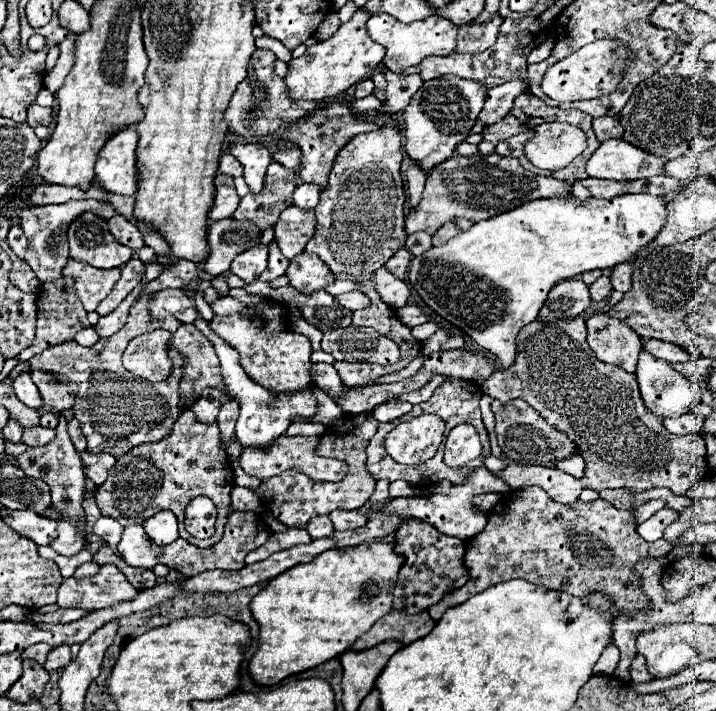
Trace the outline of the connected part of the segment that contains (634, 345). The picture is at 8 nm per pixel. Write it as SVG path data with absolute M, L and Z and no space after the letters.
M594 314L586 320L588 344L598 360L616 364L626 372L636 372L636 358L642 350L640 336L622 320L608 314Z

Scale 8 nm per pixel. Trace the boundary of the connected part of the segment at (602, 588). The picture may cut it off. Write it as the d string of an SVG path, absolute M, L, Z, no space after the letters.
M538 486L504 494L488 514L486 528L466 542L464 564L468 564L468 584L448 592L428 612L434 620L440 620L448 608L466 602L488 586L512 578L524 578L532 584L580 598L600 592L616 604L618 612L642 612L650 608L650 600L642 594L634 566L644 558L668 556L672 544L668 540L646 542L636 532L636 526L630 510L618 510L602 498L594 502L576 500L572 504L558 504Z

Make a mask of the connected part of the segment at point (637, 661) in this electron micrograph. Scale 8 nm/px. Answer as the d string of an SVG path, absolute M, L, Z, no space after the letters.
M640 654L634 658L634 662L630 666L630 674L632 674L632 682L638 682L638 684L654 680L652 674L648 672L648 668L646 668L646 658L640 656Z

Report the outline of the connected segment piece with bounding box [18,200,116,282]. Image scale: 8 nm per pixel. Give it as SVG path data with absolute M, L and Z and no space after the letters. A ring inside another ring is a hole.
M72 200L72 202L64 202L64 204L44 204L44 206L28 206L22 208L18 214L18 226L24 230L24 236L28 240L28 248L24 254L24 260L28 262L28 266L36 272L36 276L40 278L40 282L50 282L62 276L62 268L68 260L68 224L72 224L72 220L76 216L80 216L80 212L94 212L96 216L102 218L112 218L116 212L112 208L112 204L104 204L98 200Z

